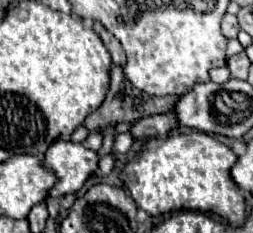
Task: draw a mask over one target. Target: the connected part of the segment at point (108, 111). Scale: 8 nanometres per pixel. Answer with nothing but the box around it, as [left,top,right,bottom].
[84,67,176,133]

